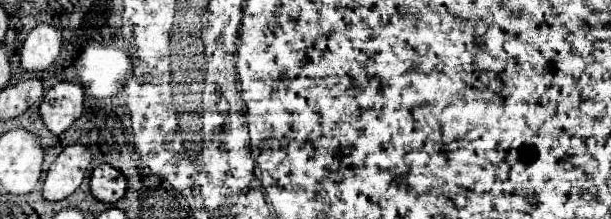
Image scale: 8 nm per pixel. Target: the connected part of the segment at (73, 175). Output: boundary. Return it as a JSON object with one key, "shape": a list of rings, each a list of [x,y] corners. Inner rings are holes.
{"shape":[[[86,144],[66,146],[46,174],[46,182],[42,188],[44,198],[56,202],[70,196],[90,174],[92,160],[94,154]]]}

